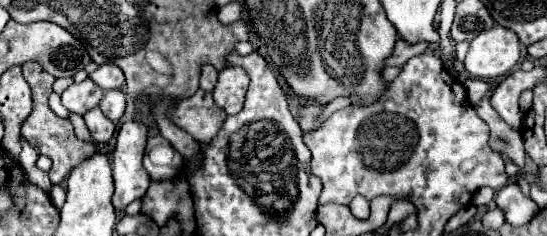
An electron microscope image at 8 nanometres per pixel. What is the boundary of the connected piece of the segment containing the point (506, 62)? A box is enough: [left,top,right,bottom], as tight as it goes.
[465,26,519,80]

